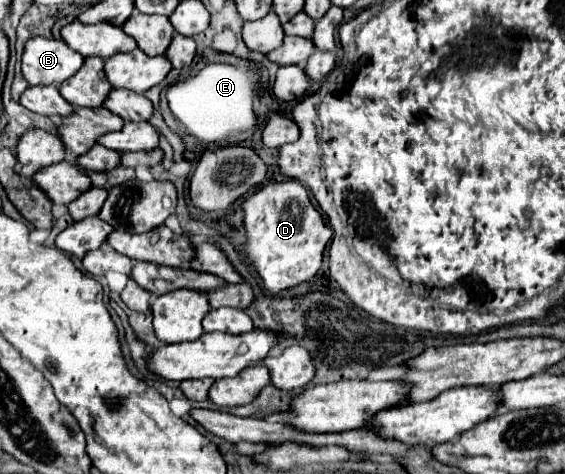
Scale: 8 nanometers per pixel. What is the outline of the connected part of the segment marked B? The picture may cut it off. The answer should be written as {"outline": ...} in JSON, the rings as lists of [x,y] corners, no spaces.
{"outline":[[[32,37],[26,43],[24,55],[22,55],[22,77],[28,81],[28,85],[60,85],[60,81],[66,81],[76,69],[80,69],[84,57],[80,53],[72,51],[62,39],[46,39],[46,37]]]}

